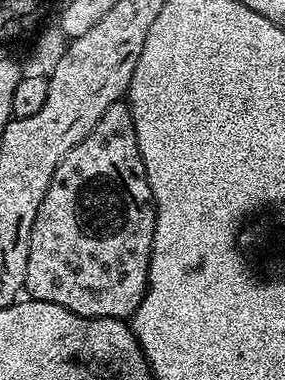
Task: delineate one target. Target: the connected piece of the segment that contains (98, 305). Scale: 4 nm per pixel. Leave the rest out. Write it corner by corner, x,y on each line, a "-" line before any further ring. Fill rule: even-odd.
120,99
101,115
87,138
64,155
49,181
30,232
24,285
28,296
34,301
57,303
82,317
119,320
134,317
147,290
155,227
155,200
141,159
131,106

